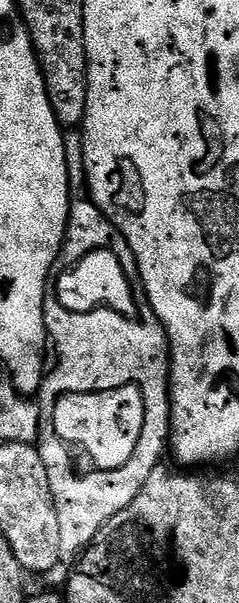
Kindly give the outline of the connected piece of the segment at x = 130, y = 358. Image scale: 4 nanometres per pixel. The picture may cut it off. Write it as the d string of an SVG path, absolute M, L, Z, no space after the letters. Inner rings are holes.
M50 298L45 301L45 320L44 325L47 328L48 336L49 336L49 350L45 353L45 360L43 364L43 372L41 375L42 386L40 387L40 391L38 393L38 407L41 413L40 417L40 435L38 437L38 447L40 449L40 457L42 458L42 466L46 466L46 478L50 478L50 494L52 495L52 501L54 502L54 506L58 510L58 534L60 535L60 563L53 566L52 569L46 573L46 580L49 580L49 585L58 586L54 584L63 585L65 581L67 581L70 575L69 565L73 563L79 557L80 553L84 551L85 548L88 547L88 543L90 543L93 538L98 534L98 530L102 530L102 526L106 526L106 522L110 522L110 518L114 518L114 514L118 514L118 510L126 510L126 506L130 506L130 502L134 502L134 498L138 498L138 490L142 490L142 486L146 486L146 478L150 478L150 474L154 474L154 470L158 467L161 467L162 461L160 460L170 448L170 435L172 433L172 403L170 401L170 385L168 383L168 373L171 371L171 352L169 350L168 344L168 335L165 333L165 328L161 326L160 320L156 315L153 314L153 310L149 305L149 302L146 298L141 299L139 301L139 309L141 310L140 319L138 318L130 318L126 317L116 311L112 311L112 309L108 307L97 308L95 310L91 310L89 312L84 313L76 313L74 311L70 311L66 309L66 307L62 306L56 298ZM127 385L133 385L140 390L142 402L145 406L145 421L142 422L142 432L141 437L138 438L138 444L134 449L133 457L130 458L128 462L120 469L114 469L112 471L99 471L99 470L91 470L92 472L88 472L85 476L76 476L76 472L72 469L72 460L68 457L69 449L66 447L65 442L59 439L56 436L55 428L52 425L52 408L53 401L60 399L64 394L70 393L90 393L90 392L98 392L98 391L106 391L112 389L120 389L124 388Z

